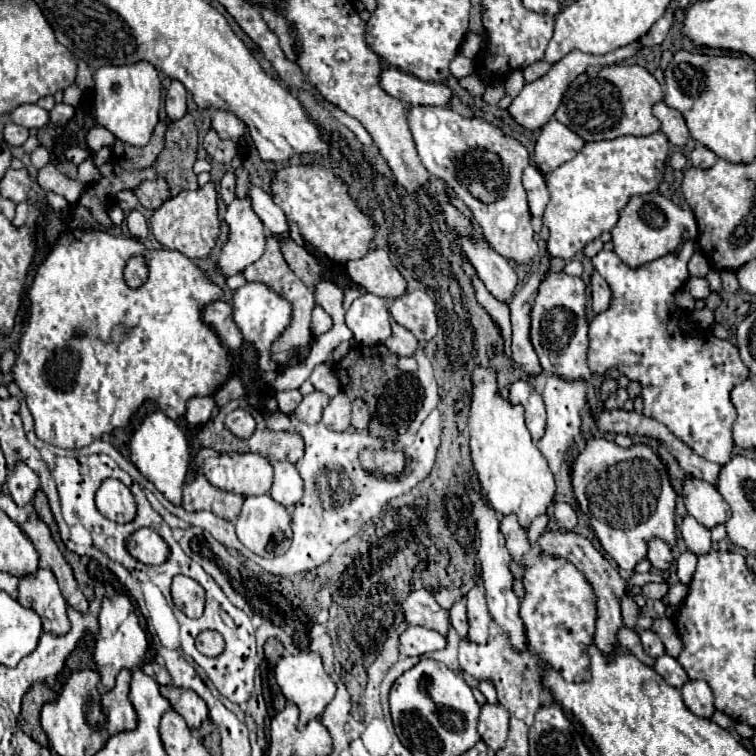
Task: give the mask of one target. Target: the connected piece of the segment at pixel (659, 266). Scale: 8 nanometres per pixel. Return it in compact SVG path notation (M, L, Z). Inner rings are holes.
M601 250L597 256L591 258L593 268L601 274L607 284L611 286L613 300L607 312L595 316L589 326L589 354L587 362L593 374L605 374L609 368L619 368L629 380L641 382L643 390L643 414L663 422L679 440L689 444L699 456L705 460L727 464L733 452L733 422L737 418L735 406L731 404L731 390L741 384L749 370L741 362L737 348L729 340L715 338L709 330L701 330L695 338L685 336L679 330L679 318L683 312L675 306L675 292L689 280L687 262L679 258L679 254L667 254L651 264L629 268L615 252Z

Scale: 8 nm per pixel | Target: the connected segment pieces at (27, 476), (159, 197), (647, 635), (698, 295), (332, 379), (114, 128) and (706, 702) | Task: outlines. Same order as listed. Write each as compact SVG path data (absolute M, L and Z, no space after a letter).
M17 462L7 476L7 490L17 506L25 506L39 490L39 476L23 462Z
M149 184L149 186L139 186L139 188L135 188L135 192L137 192L137 196L139 196L139 204L141 204L143 208L149 208L149 210L159 208L159 204L163 204L165 200L171 198L169 186Z
M639 630L639 638L641 638L641 646L647 652L647 656L657 658L657 656L665 654L665 646L653 630Z
M691 278L689 280L689 288L691 288L691 296L695 300L705 300L711 294L711 290L707 288L707 280L705 278Z
M319 364L313 370L309 380L315 386L315 390L321 390L331 398L341 392L341 384L339 384L339 380L337 380L337 376L335 376L335 372L333 372L333 368L329 364Z
M135 62L125 66L105 66L95 70L95 116L101 126L119 140L135 146L147 144L161 108L161 80L153 64Z
M687 680L687 684L683 684L683 688L681 688L681 696L683 696L685 706L693 714L697 714L701 718L713 716L713 712L715 712L713 692L705 680Z

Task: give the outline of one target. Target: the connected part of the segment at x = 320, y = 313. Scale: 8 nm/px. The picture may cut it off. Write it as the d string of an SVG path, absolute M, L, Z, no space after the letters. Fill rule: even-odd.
M317 306L313 310L313 320L311 320L311 332L313 332L313 336L321 336L321 334L329 332L331 326L333 326L331 316L321 306Z

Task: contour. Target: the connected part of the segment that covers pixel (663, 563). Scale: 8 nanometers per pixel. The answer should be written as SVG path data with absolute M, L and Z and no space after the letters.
M651 540L649 544L649 562L665 572L665 578L669 576L669 568L673 562L673 554L671 548L667 548L667 544L663 544L663 540Z

